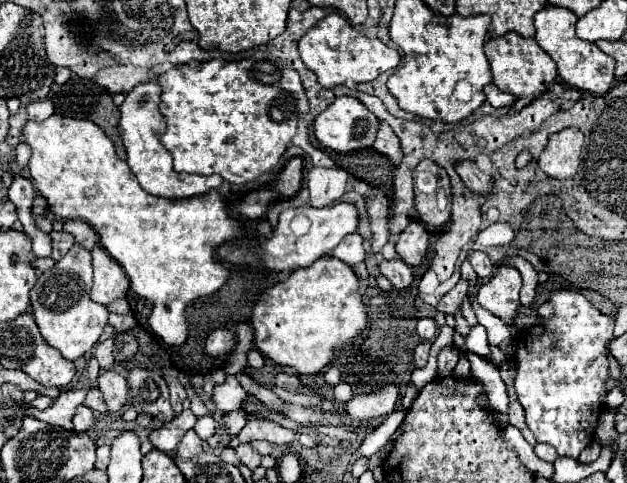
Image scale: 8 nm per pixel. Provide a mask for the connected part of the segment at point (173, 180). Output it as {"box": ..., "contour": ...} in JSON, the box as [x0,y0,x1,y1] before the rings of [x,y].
{"box":[120,82,222,198],"contour":[[[156,82],[140,84],[132,92],[126,94],[124,104],[120,106],[120,132],[128,152],[128,164],[136,174],[140,186],[152,194],[162,198],[192,198],[208,194],[210,190],[220,190],[222,178],[220,176],[192,176],[192,174],[178,174],[172,168],[172,156],[160,142],[160,132],[164,126],[162,114],[158,112],[158,94],[160,86]]]}

